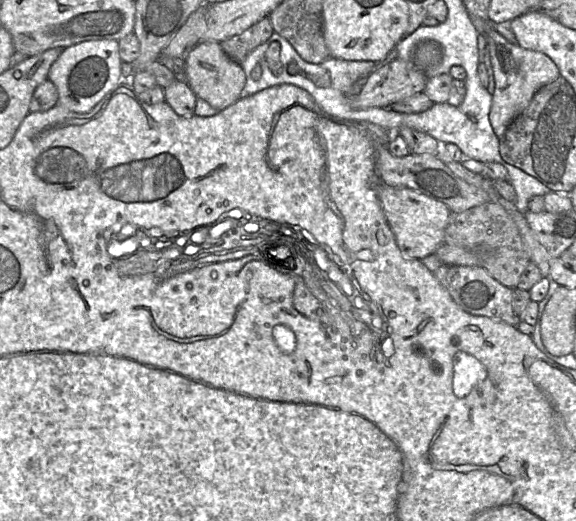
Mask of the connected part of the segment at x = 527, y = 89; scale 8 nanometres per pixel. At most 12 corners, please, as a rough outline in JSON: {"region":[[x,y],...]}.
{"region":[[469,17],[490,46],[489,113],[503,137],[559,69],[544,53],[506,40],[490,19]]}

